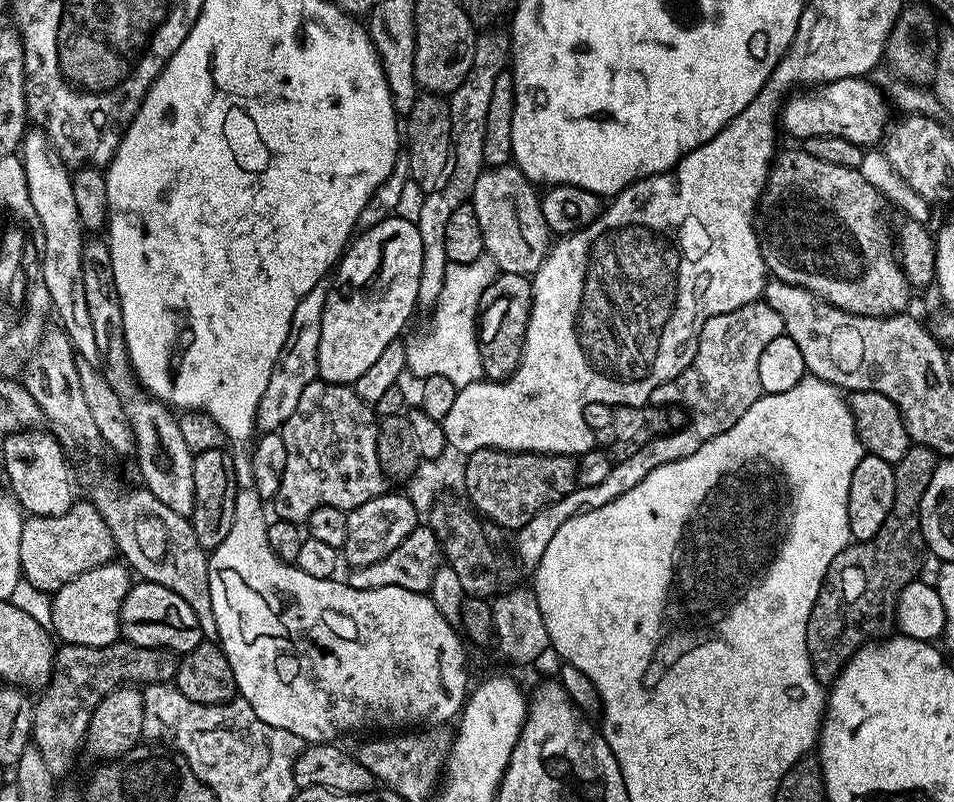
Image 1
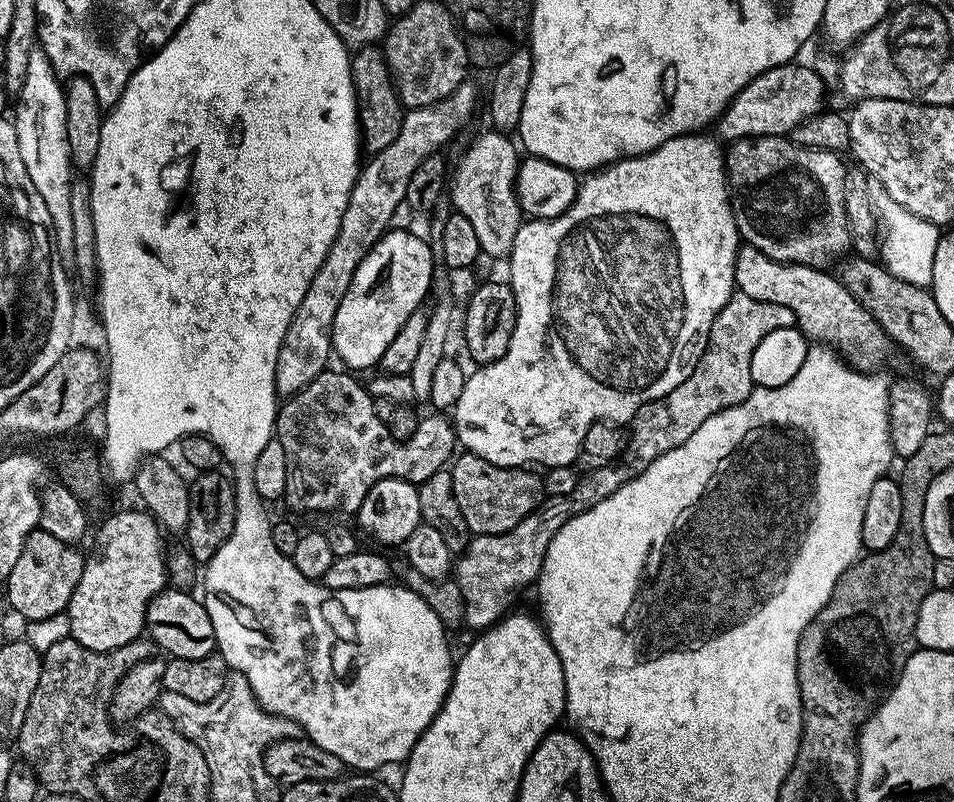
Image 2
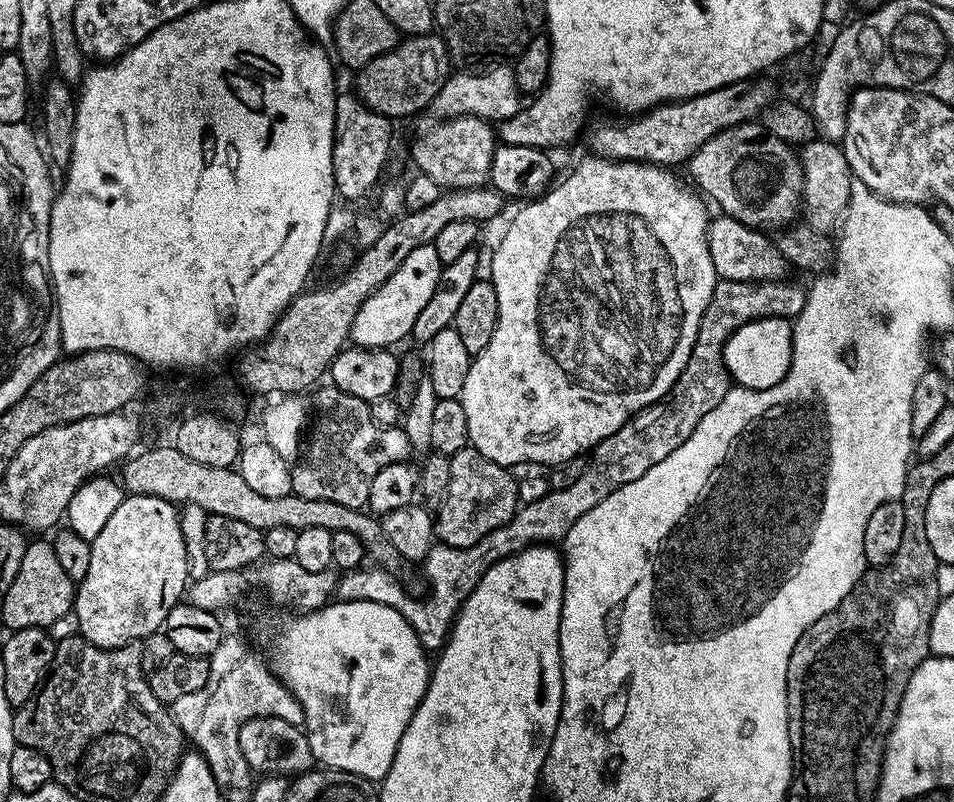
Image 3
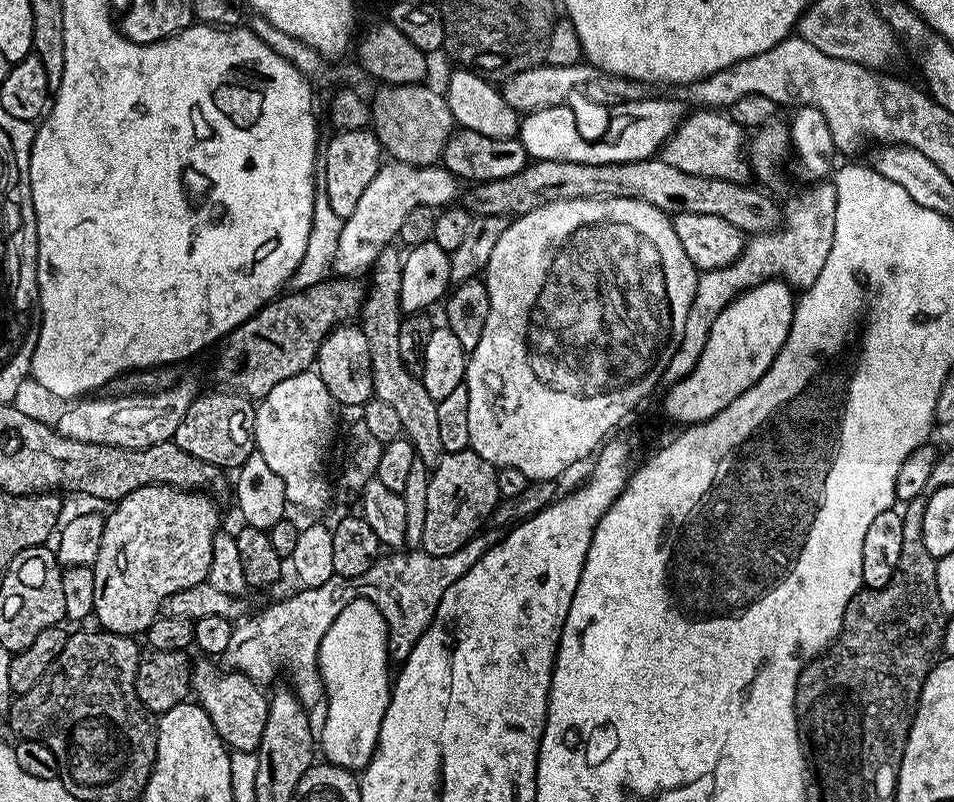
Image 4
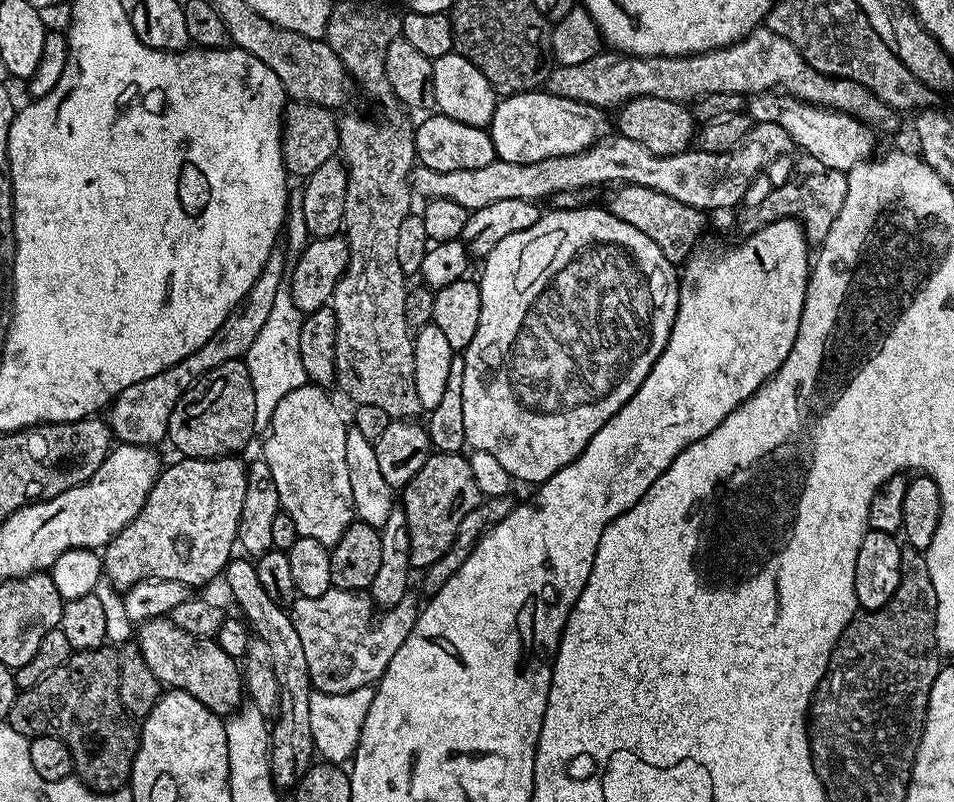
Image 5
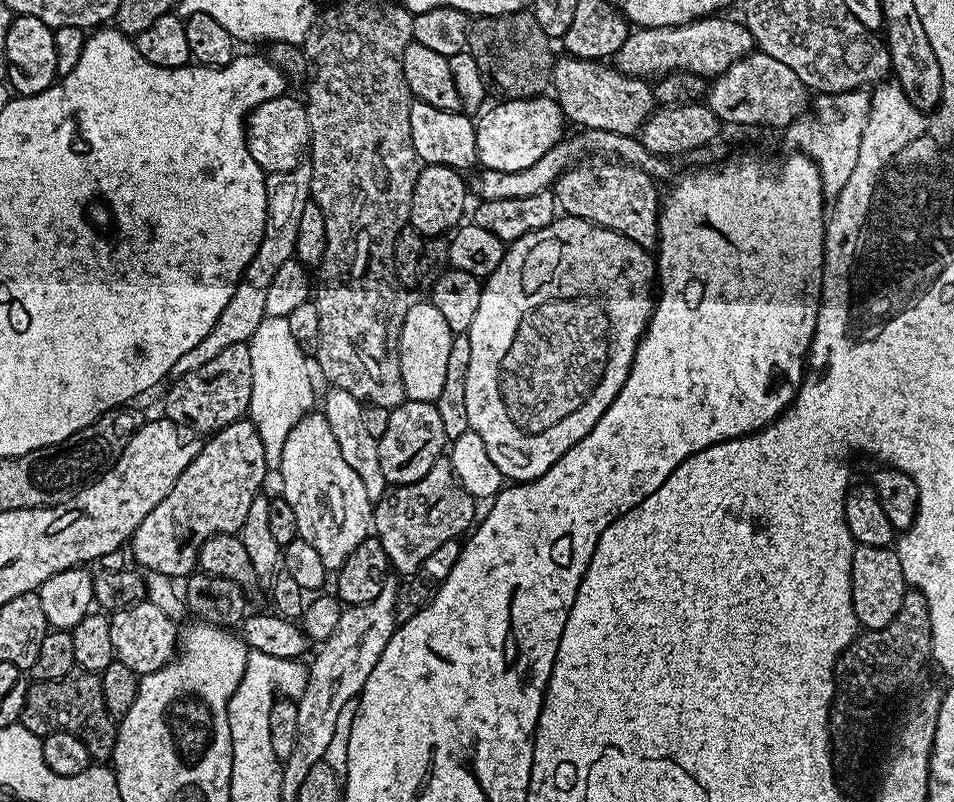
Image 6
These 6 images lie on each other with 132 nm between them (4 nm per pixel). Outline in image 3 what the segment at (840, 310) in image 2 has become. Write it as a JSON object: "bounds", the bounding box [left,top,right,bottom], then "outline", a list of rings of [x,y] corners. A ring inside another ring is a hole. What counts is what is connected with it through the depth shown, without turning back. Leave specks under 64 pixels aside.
{"bounds":[708,214,790,282],"outline":[[[723,214],[711,217],[708,226],[708,245],[710,258],[714,258],[714,270],[721,280],[741,280],[758,282],[782,280],[790,272],[787,258],[778,250],[775,239],[767,231],[751,228],[734,218]]]}

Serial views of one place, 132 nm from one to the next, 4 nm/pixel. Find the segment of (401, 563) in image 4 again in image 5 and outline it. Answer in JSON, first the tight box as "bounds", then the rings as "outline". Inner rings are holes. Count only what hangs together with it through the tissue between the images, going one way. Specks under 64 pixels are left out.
{"bounds":[290,587,420,694],"outline":[[[330,587],[317,597],[300,596],[290,606],[290,615],[298,638],[302,638],[302,650],[306,650],[306,666],[311,687],[326,694],[350,694],[350,690],[379,684],[390,658],[402,650],[402,642],[414,630],[414,622],[420,617],[415,595],[403,596],[392,608],[381,611],[373,624],[374,604],[364,592],[351,592]]]}

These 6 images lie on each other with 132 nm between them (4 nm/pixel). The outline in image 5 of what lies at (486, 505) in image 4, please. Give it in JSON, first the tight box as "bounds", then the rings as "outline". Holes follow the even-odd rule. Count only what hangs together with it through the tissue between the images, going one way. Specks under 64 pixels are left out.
{"bounds":[402,450,482,570],"outline":[[[443,450],[433,451],[426,466],[422,466],[412,481],[404,485],[402,495],[410,536],[410,562],[416,570],[430,567],[438,562],[438,558],[442,558],[442,554],[446,554],[446,550],[450,550],[458,534],[458,526],[462,526],[462,518],[477,508],[482,499],[478,482],[474,480],[474,470],[470,470],[468,456]]]}

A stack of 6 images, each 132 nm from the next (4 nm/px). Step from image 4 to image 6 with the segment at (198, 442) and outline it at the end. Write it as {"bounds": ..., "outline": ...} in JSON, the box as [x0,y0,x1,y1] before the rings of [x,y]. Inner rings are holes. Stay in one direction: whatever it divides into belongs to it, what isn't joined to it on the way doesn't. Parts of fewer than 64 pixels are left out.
{"bounds":[163,344,252,434],"outline":[[[235,344],[210,358],[206,366],[171,381],[172,389],[164,396],[163,415],[185,429],[211,434],[220,432],[235,420],[247,417],[252,389],[250,350],[247,344]]]}

